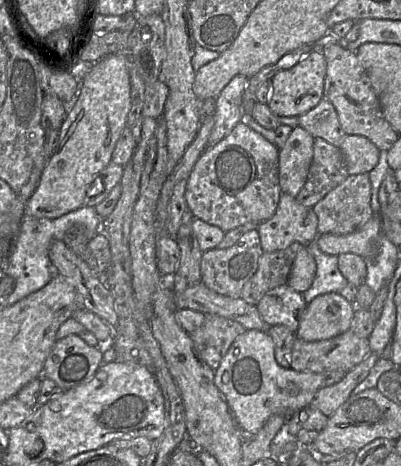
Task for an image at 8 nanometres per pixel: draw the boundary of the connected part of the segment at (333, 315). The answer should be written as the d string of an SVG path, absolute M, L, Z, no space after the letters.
M338 292L320 295L307 305L296 337L305 341L334 338L350 330L356 308Z

